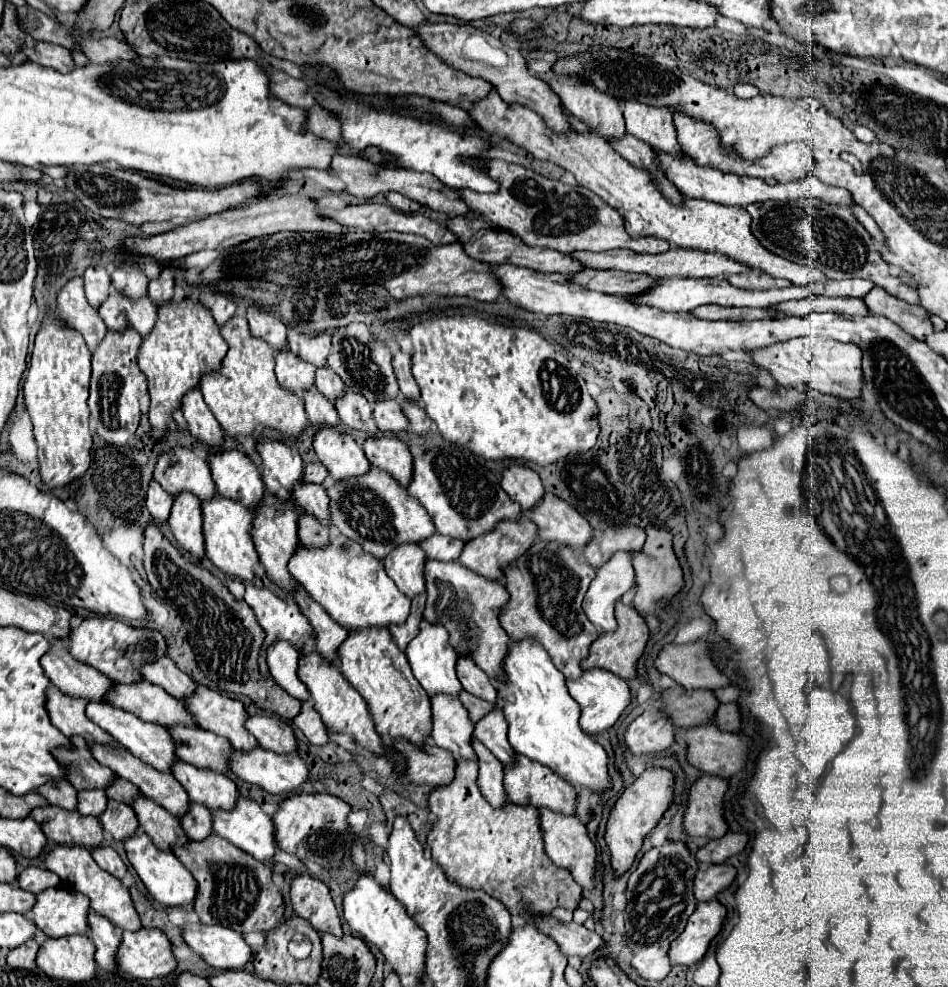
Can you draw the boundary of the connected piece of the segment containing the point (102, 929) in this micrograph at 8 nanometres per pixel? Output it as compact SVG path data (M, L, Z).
M89 911L87 915L89 923L89 937L93 939L97 951L95 951L95 963L101 969L107 971L117 971L115 967L115 951L121 943L121 929L111 923L109 919L103 919L103 915L95 915L95 911Z

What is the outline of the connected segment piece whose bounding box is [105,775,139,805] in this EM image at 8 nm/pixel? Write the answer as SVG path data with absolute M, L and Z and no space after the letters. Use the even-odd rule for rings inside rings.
M115 775L111 785L105 789L105 793L107 793L109 799L115 799L115 801L121 801L121 803L129 805L133 801L133 797L139 795L139 789L133 783L129 783L129 781Z

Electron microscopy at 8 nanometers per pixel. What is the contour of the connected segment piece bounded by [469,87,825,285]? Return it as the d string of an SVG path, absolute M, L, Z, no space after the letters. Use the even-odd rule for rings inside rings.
M495 87L489 91L483 101L475 101L469 109L469 117L489 135L499 135L515 145L527 149L537 159L547 159L563 167L565 171L571 171L577 177L577 183L597 193L601 199L605 199L611 207L615 207L623 219L625 229L631 237L647 237L655 235L659 239L665 239L669 243L675 243L677 247L691 247L701 251L719 251L735 261L741 261L753 269L761 269L769 275L789 279L795 285L809 285L813 281L825 281L825 275L817 269L795 265L771 251L765 251L765 247L759 245L759 241L753 237L749 223L751 217L743 207L727 207L721 203L711 203L705 199L687 199L683 195L681 203L671 203L663 197L659 187L655 187L655 177L651 177L649 171L643 171L639 167L633 167L627 163L619 153L613 151L613 147L595 133L555 133L551 131L543 117L539 117L535 111L519 105L519 103L507 103L499 97Z

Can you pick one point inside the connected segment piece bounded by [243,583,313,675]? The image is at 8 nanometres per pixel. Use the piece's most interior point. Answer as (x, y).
(281, 619)

